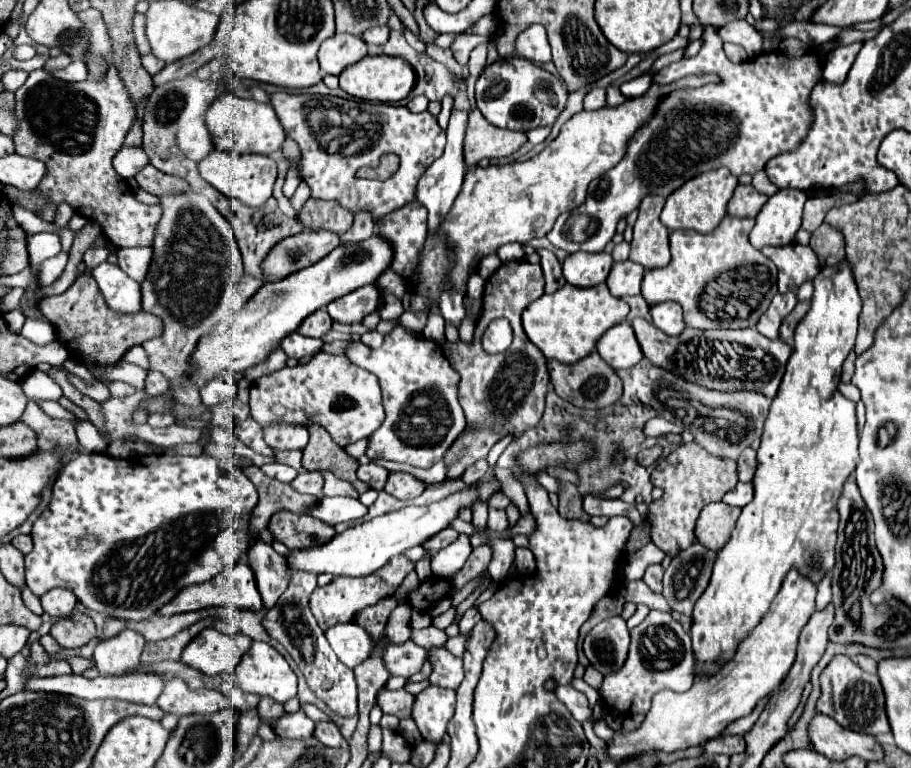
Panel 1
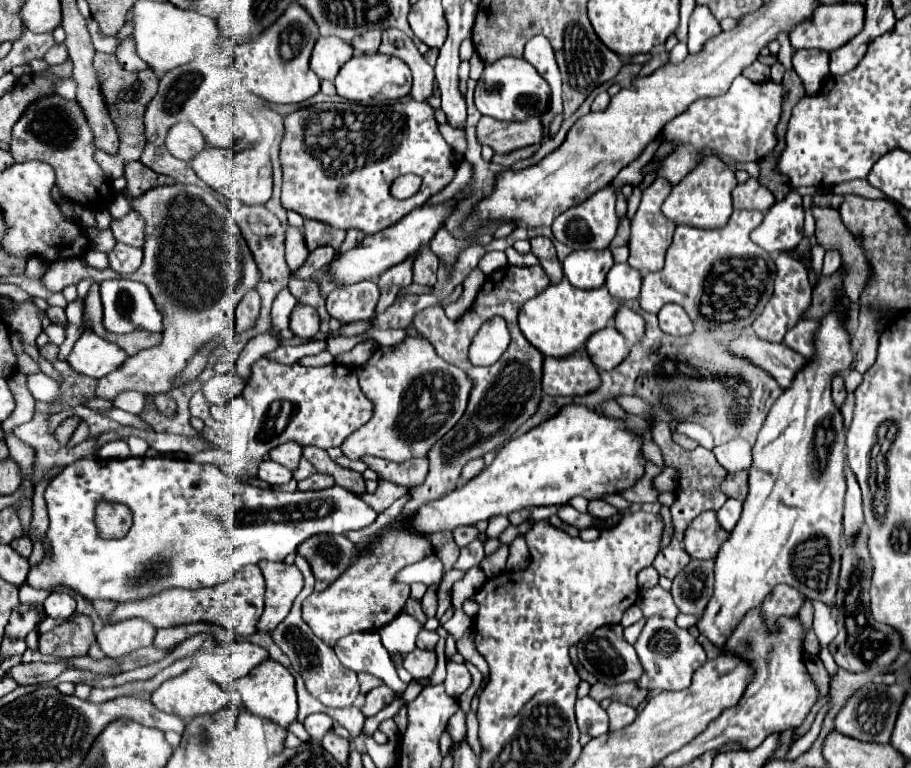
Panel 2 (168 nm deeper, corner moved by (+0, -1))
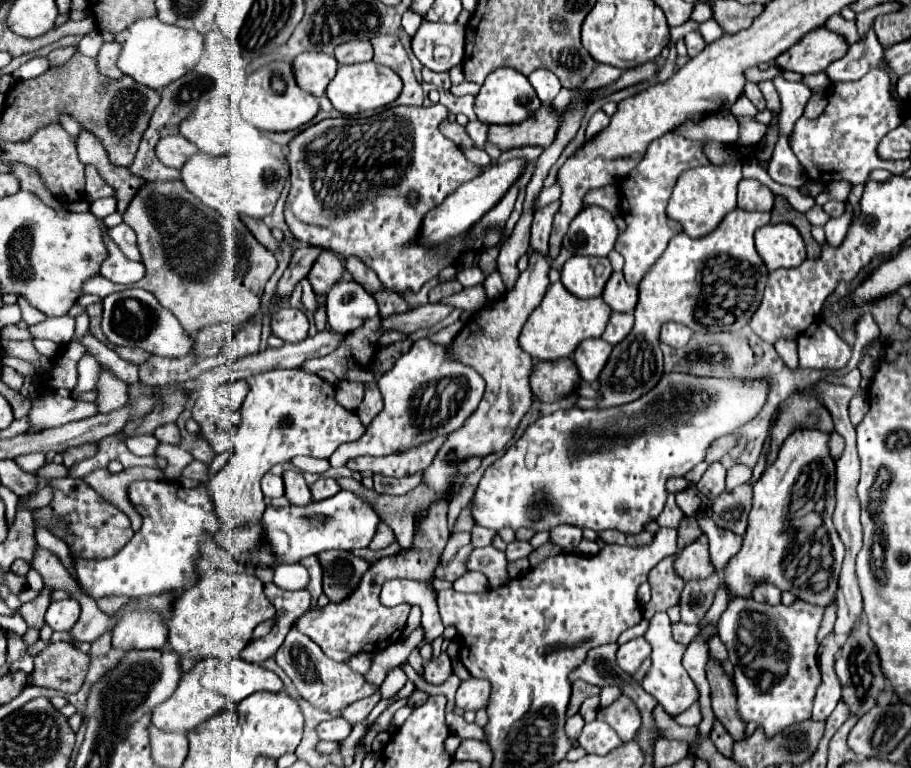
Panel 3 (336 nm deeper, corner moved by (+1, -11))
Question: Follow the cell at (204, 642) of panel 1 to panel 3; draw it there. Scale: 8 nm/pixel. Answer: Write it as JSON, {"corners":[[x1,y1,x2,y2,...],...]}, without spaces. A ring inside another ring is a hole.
{"corners":[[243,658,221,664,219,674,221,682,217,682,217,692,235,704,253,692,277,692,283,688,283,682,275,672,265,670,261,664,247,662]]}

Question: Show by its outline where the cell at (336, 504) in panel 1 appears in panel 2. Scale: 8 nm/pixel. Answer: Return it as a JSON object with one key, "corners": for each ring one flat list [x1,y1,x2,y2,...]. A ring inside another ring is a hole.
{"corners":[[94,458,94,460,78,460,72,462,72,466,66,466,62,470,62,474,58,474,46,488,46,506,48,506,48,516,50,516,50,526,48,526,48,540,52,544,52,554,46,556,38,566,30,568,28,574,28,584,32,588,44,588,44,590,54,590,56,586,66,586,78,594,82,594,88,600,116,600,116,602,124,602,124,600,136,600,136,598,146,598,152,596,160,590,166,588,206,588,206,586,216,586,224,580,228,580,236,570,240,570,246,564,258,564,262,560,272,560,272,562,282,562,288,554,296,552,298,546,308,540,314,534,344,534,350,530,362,530,366,526,370,526,376,520,376,512,358,496,350,494,346,488,342,486,332,486,326,490,318,490,318,492,284,492,284,490,262,490,258,486,252,484,242,484,230,476,226,476,224,472,220,472,218,466,212,464,196,464,190,460,180,460,180,458,126,458,126,460,102,460,102,458],[100,500,106,502,120,502,126,504,132,514,134,514,134,524,132,530,118,540,102,540,96,532,96,524,94,524,94,508]]}

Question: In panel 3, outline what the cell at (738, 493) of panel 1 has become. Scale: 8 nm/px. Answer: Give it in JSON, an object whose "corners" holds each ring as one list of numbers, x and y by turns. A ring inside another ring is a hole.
{"corners":[[697,514,697,522,703,534,707,534,709,538,709,552,711,552,711,562,715,566,715,572,721,572,723,564,727,564,727,560,735,556,735,552,739,552,741,536,731,530,719,528,707,514]]}

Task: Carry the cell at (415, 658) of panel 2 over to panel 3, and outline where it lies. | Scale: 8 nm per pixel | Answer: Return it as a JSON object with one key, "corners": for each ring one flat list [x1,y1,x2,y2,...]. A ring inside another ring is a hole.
{"corners":[[445,650,439,654,439,658,433,658,423,666,423,678,429,684,443,684,449,676,451,676,451,662]]}

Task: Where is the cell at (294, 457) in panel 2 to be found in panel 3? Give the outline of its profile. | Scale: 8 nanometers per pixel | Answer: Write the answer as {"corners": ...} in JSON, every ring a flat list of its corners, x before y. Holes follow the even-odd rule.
{"corners":[[285,470,283,472,283,480,285,480,285,496,289,498,291,504,309,504,311,500,311,492,303,480,303,474,297,470]]}

